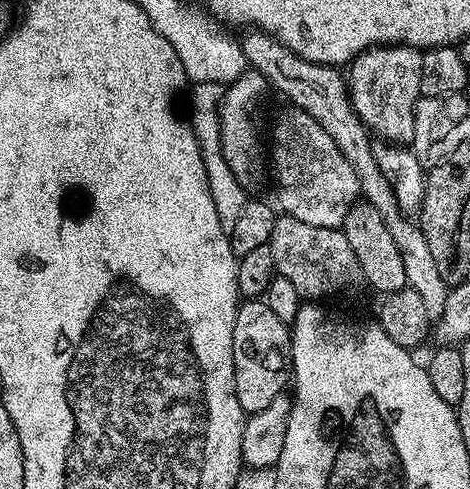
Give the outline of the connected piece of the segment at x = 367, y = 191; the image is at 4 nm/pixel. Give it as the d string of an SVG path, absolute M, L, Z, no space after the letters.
M258 29L248 30L248 35L241 39L241 46L247 65L250 70L261 73L272 88L275 87L294 106L300 107L333 141L337 141L337 149L345 153L349 165L359 174L359 189L362 198L371 203L377 213L385 221L389 233L393 233L393 241L397 241L397 249L401 249L401 261L405 261L405 277L407 286L417 291L425 304L426 312L431 321L437 321L445 309L449 285L441 277L437 269L437 261L433 261L433 252L429 250L429 241L425 241L423 232L418 230L414 222L407 221L408 216L399 210L395 203L395 194L389 181L379 172L375 160L375 147L370 139L369 132L357 117L351 104L351 97L347 90L347 80L339 67L326 67L323 63L305 61L305 57L297 57L293 49L281 45L266 31Z

